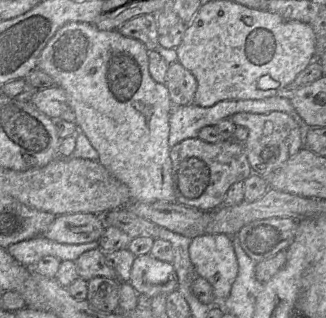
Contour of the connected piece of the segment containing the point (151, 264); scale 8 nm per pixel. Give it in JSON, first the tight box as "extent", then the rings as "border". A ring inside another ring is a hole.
{"extent":[129,254,177,299],"border":[[[149,254],[136,256],[129,282],[140,295],[150,299],[156,295],[168,295],[177,290],[177,278],[172,263],[156,259]]]}

